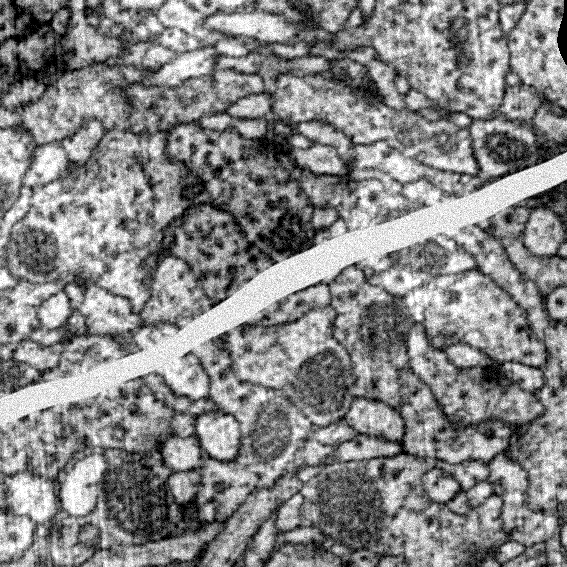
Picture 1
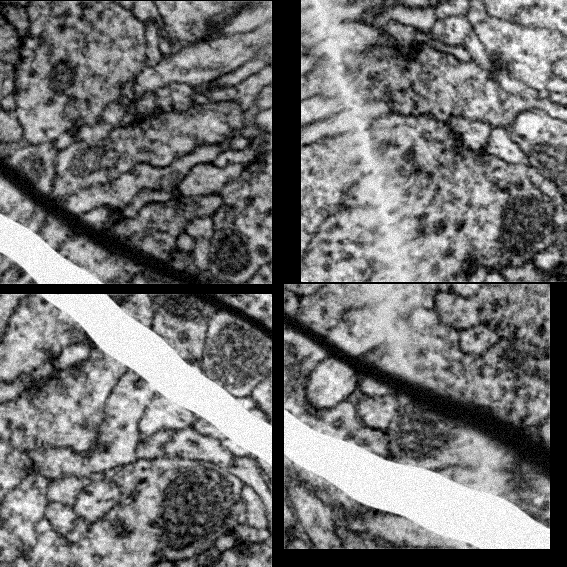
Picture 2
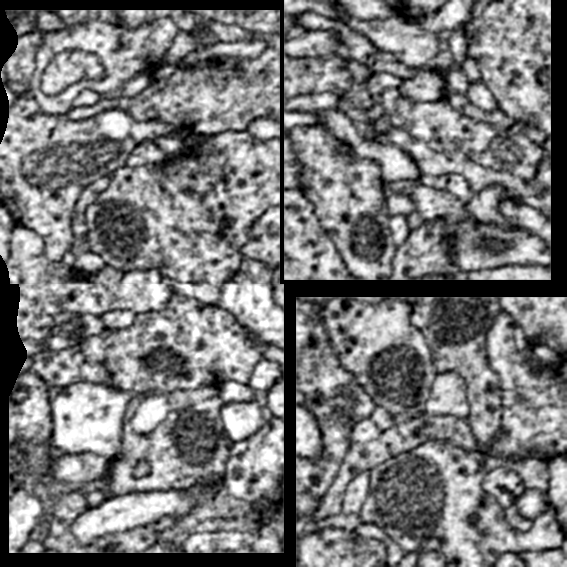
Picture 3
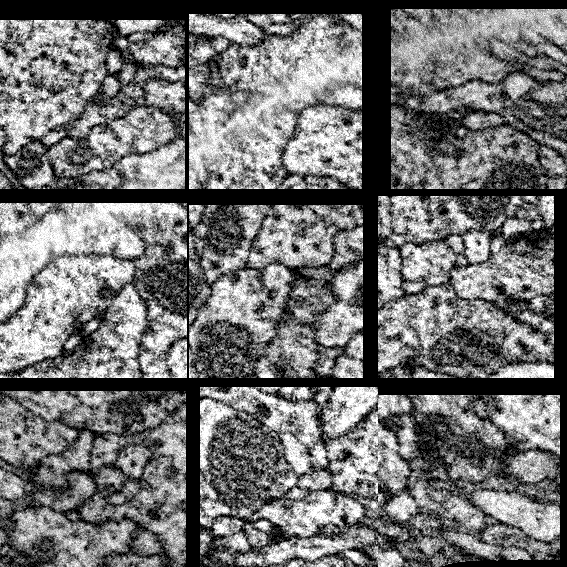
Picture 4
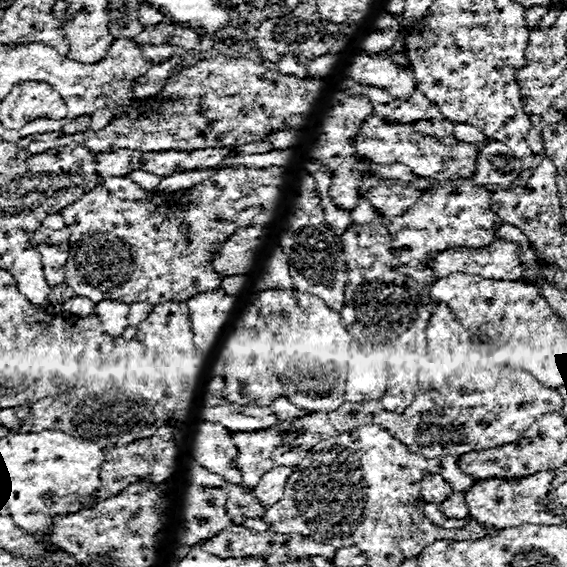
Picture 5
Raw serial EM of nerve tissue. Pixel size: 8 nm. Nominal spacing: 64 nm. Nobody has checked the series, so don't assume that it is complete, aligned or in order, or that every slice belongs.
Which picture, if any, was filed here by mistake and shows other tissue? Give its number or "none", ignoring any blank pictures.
none

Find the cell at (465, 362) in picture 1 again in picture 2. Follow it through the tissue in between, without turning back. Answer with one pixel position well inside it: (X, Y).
(75, 354)

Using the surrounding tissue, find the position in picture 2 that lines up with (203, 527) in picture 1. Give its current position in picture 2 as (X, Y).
(335, 499)

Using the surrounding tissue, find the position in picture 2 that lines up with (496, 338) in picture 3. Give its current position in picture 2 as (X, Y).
(142, 305)

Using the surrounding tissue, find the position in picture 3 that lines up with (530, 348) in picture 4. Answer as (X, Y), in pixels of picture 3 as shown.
(94, 363)

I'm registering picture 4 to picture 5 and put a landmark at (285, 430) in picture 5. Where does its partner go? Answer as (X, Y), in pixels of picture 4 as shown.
(280, 395)

